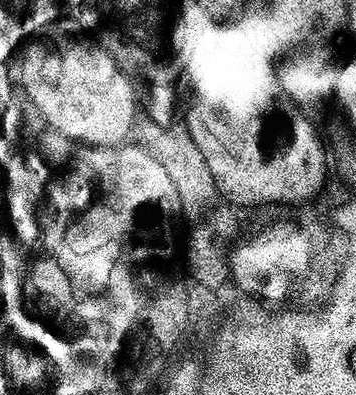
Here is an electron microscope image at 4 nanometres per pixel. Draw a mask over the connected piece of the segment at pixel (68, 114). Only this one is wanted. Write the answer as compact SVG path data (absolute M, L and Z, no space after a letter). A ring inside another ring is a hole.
M57 32L54 36L42 35L42 40L37 40L25 52L25 57L21 60L21 80L19 76L19 84L26 94L31 98L31 102L35 102L35 106L39 106L39 114L43 114L46 125L56 135L66 136L72 140L78 140L80 144L94 144L100 148L116 148L118 144L124 144L130 139L130 132L133 129L133 119L139 112L139 96L133 93L134 81L131 79L130 73L126 72L100 44L92 39L84 38L80 40L77 36L72 36L69 32Z

